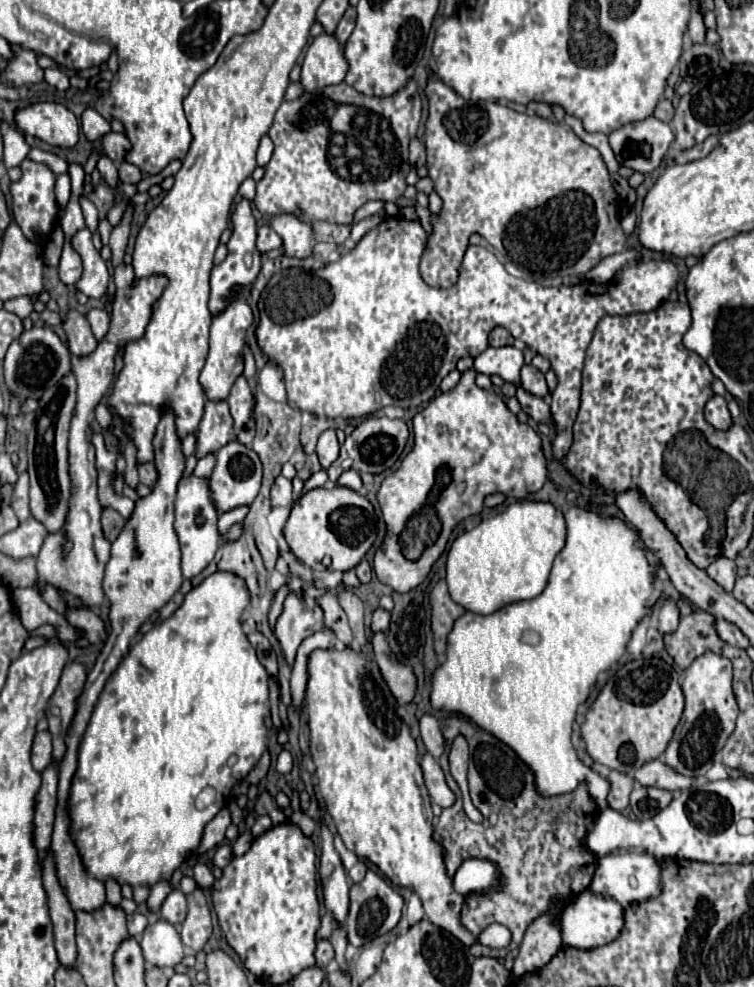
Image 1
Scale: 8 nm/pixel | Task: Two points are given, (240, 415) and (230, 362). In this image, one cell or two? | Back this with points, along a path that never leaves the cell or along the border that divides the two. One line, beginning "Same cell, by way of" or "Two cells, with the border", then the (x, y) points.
Two cells, with the border (226, 400), (229, 397), (231, 388), (233, 387), (235, 380), (239, 378), (239, 376), (242, 376)

